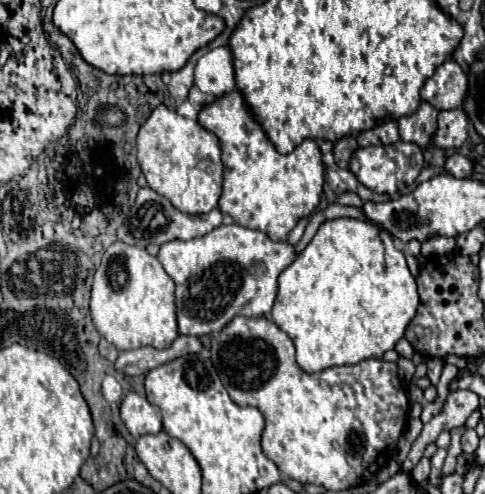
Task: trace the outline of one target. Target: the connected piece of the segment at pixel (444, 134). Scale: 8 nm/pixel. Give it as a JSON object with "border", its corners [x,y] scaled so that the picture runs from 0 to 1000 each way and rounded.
{"border":[[[934,221],[934,225],[909,225],[905,245],[901,245],[901,269],[893,277],[897,298],[909,302],[946,302],[959,281],[963,281],[963,233],[955,221]]]}

